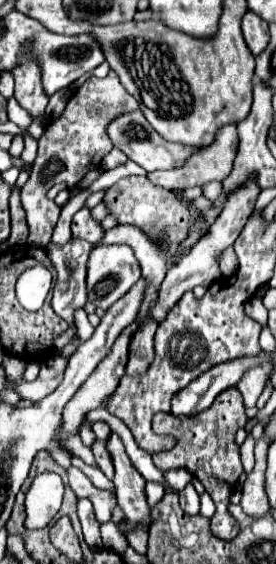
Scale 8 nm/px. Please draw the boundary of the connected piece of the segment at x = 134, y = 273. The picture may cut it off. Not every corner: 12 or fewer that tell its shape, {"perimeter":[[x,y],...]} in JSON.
{"perimeter":[[95,246],[89,302],[107,310],[139,278],[129,246]]}

